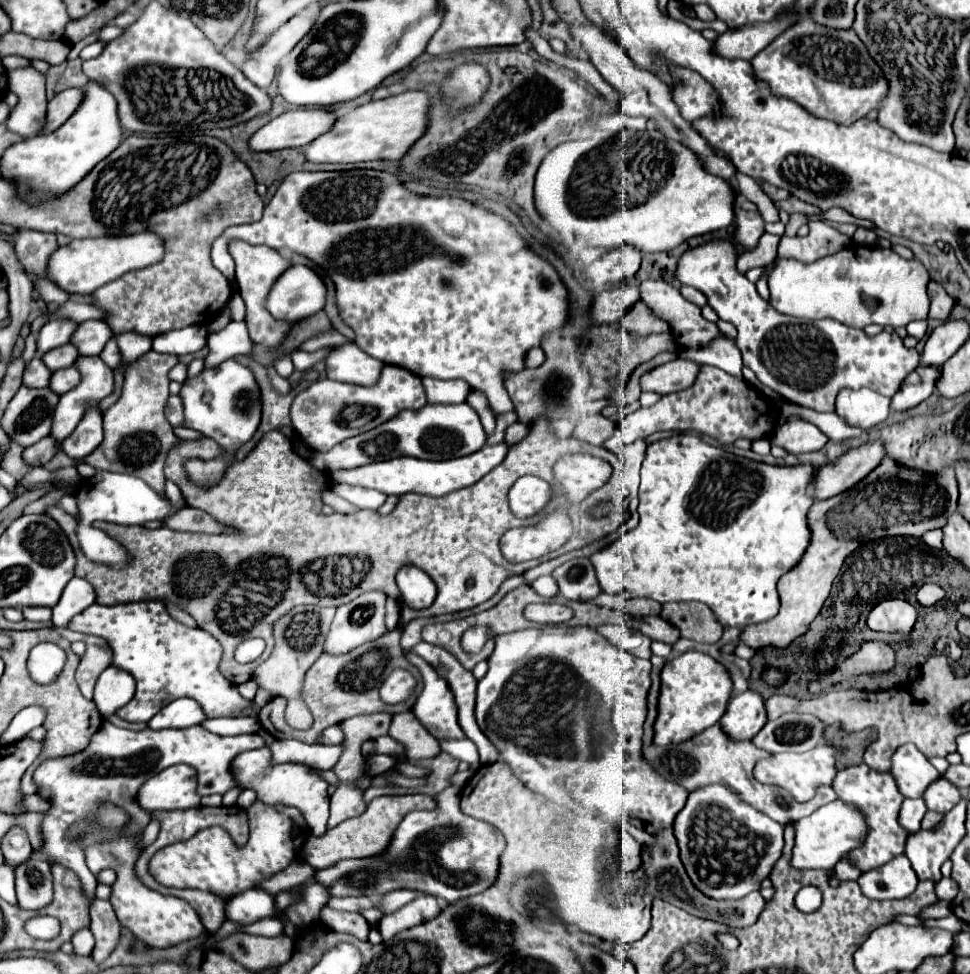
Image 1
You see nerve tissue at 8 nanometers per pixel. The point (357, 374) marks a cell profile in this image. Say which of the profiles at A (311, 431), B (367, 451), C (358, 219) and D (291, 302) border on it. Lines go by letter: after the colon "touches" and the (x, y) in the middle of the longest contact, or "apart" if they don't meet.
A: touches (357, 384)
B: apart
C: touches (367, 353)
D: apart

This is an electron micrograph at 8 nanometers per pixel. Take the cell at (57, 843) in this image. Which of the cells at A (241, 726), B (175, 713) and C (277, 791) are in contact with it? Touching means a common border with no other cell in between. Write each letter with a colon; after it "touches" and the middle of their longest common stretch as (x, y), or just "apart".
A: touches (225, 736)
B: touches (173, 727)
C: touches (235, 756)

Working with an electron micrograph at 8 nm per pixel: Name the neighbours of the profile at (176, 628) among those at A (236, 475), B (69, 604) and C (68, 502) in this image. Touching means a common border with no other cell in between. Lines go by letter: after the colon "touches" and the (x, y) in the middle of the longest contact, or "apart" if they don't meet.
A: touches (222, 654)
B: touches (79, 612)
C: apart

